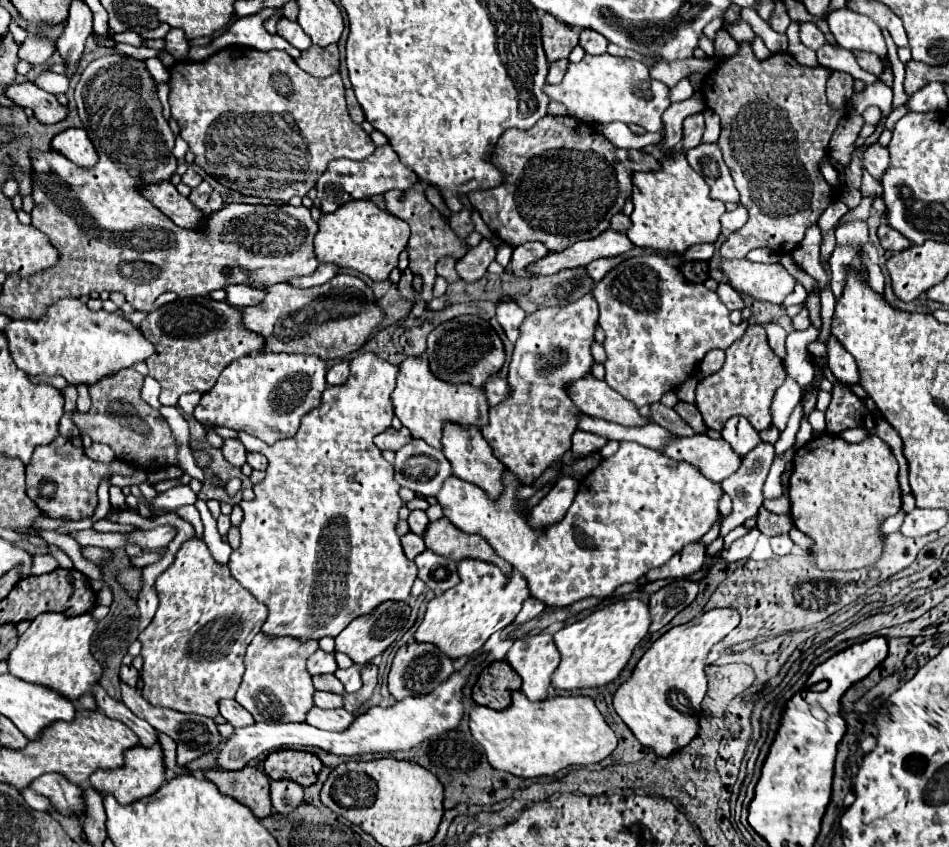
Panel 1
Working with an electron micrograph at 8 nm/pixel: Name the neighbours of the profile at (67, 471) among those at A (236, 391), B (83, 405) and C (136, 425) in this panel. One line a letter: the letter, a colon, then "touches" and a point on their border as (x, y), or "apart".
A: apart
B: apart
C: touches (125, 461)

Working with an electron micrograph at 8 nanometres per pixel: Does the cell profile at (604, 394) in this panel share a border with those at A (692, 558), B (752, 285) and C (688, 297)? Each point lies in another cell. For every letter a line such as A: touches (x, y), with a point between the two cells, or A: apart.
A: apart
B: apart
C: touches (620, 394)

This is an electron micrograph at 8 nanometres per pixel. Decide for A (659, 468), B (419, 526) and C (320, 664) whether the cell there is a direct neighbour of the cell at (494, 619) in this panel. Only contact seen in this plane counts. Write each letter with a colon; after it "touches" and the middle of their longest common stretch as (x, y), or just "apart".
A: touches (524, 578)
B: apart
C: apart

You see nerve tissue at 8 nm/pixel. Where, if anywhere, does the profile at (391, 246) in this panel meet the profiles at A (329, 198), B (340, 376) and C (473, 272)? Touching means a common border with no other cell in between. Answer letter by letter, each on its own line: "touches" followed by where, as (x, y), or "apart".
A: touches (345, 203)
B: apart
C: apart

